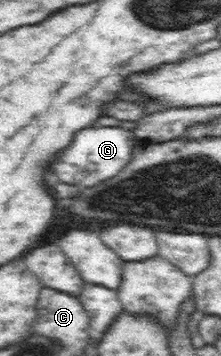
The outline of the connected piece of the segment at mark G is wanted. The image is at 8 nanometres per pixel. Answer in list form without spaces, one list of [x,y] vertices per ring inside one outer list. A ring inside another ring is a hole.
[[[93,127],[85,128],[75,133],[73,143],[63,151],[63,155],[53,163],[53,175],[69,185],[93,187],[99,181],[115,177],[122,167],[131,161],[133,148],[140,145],[139,139],[131,130],[122,127]]]

